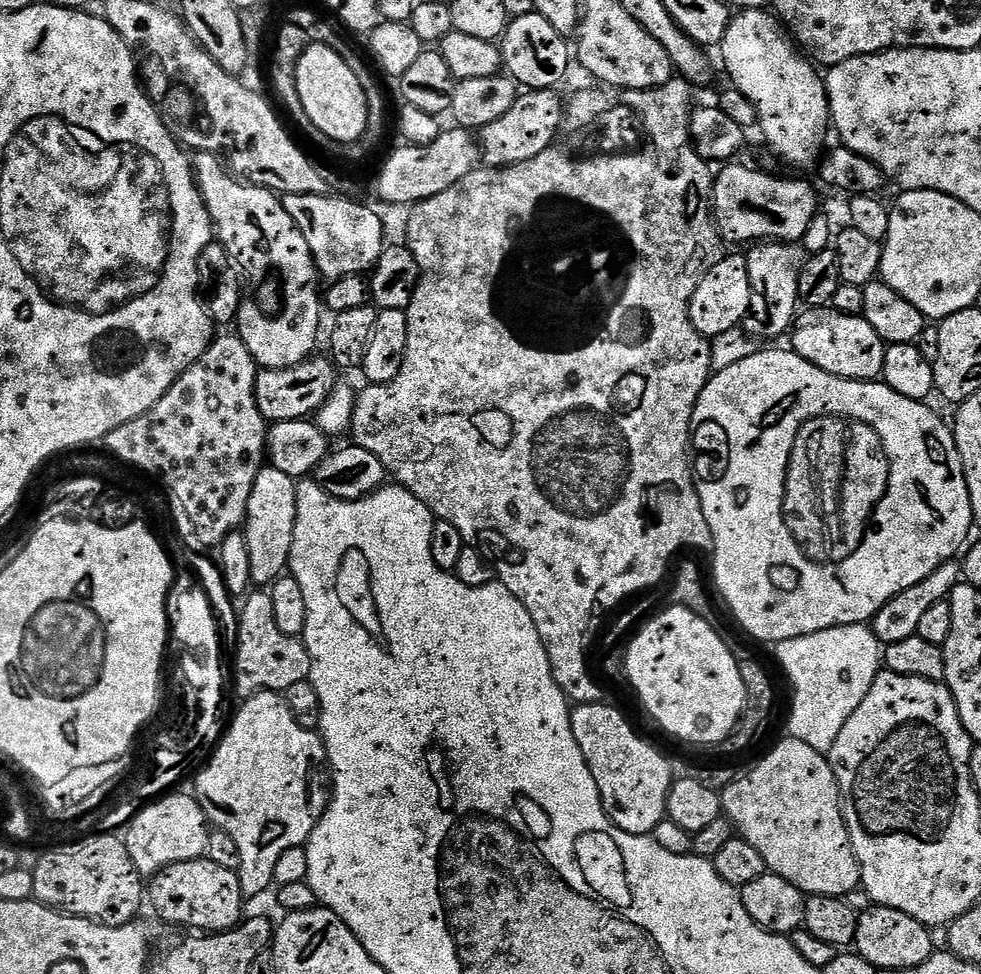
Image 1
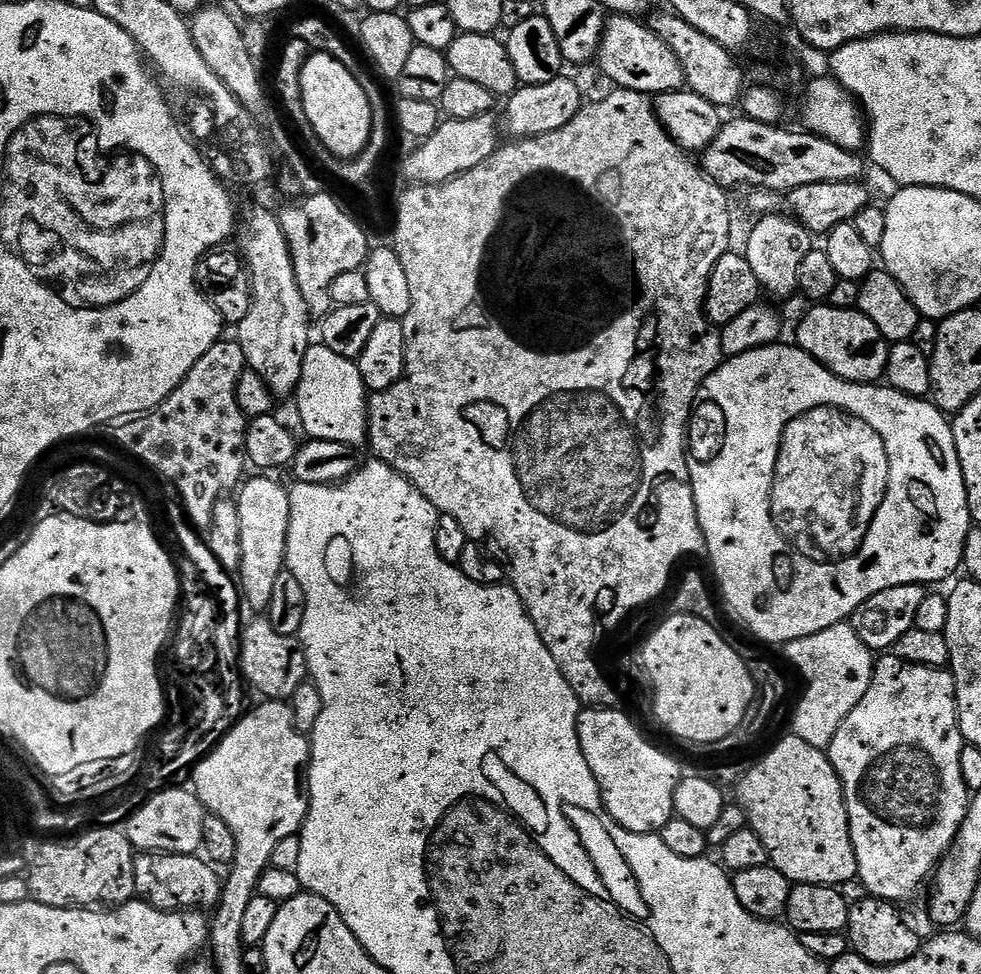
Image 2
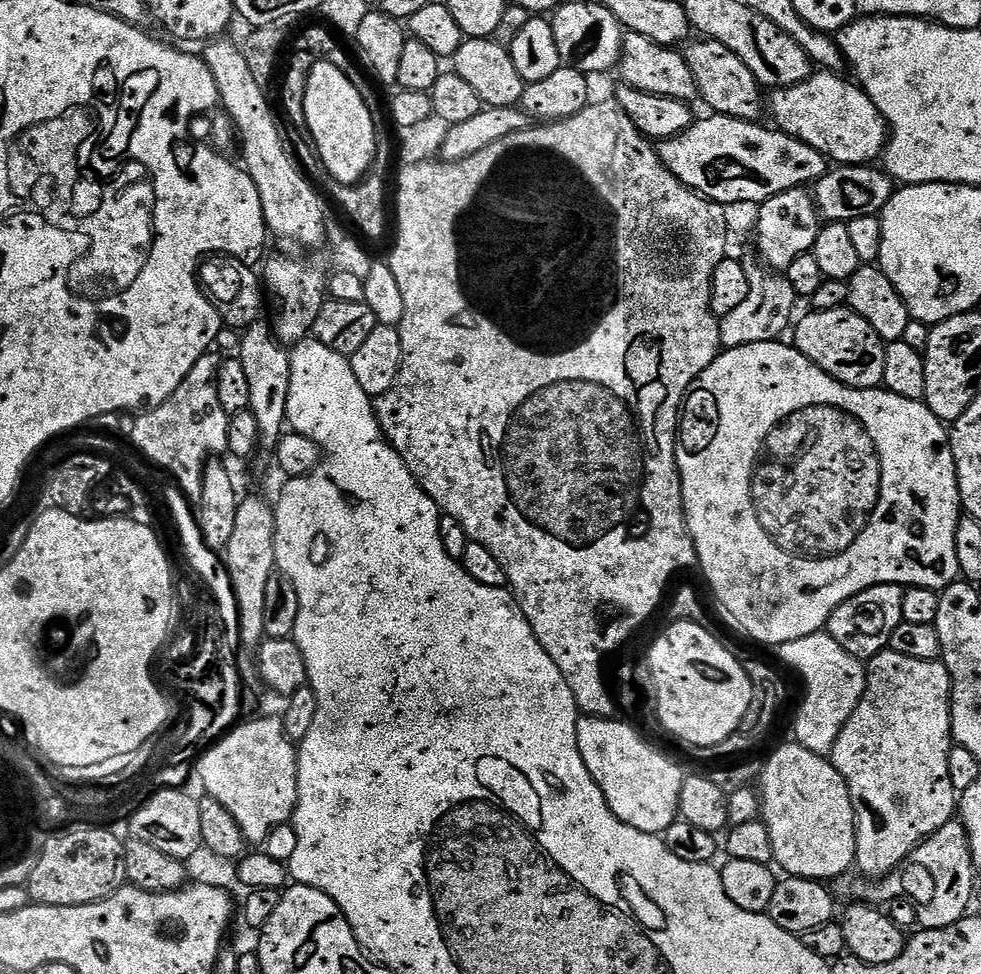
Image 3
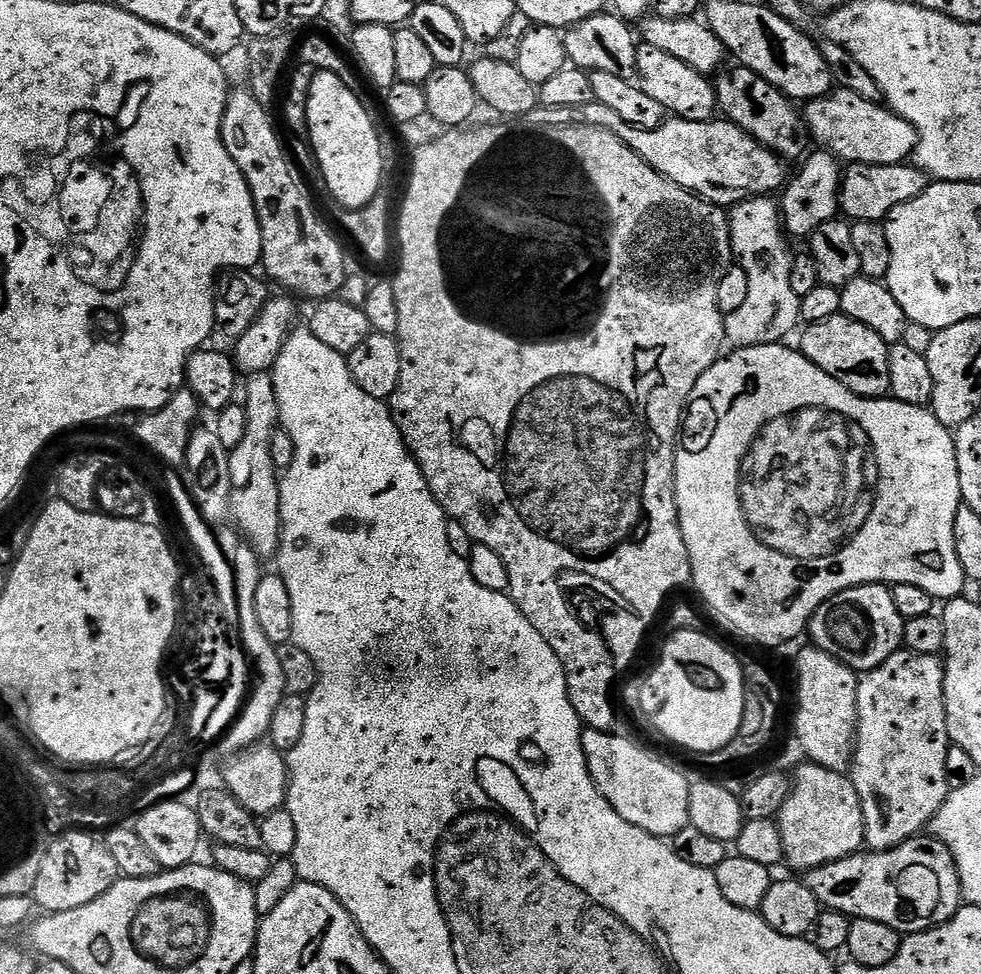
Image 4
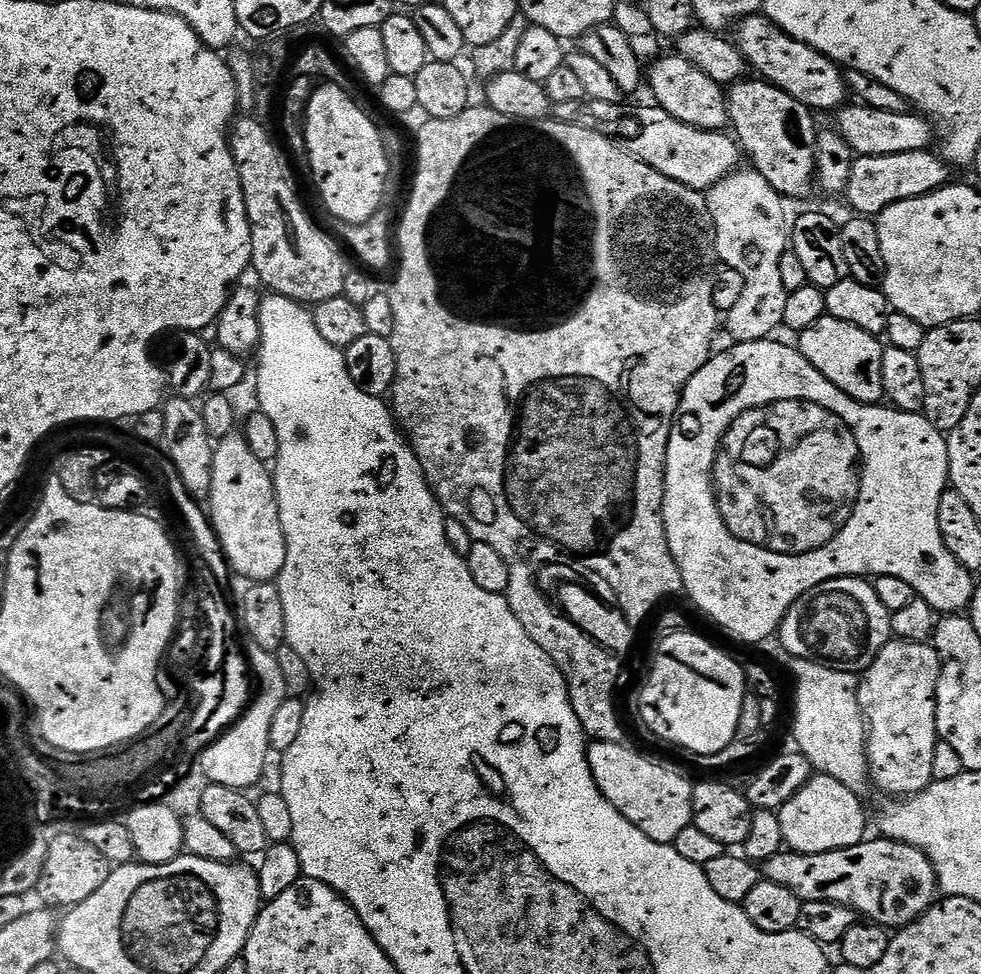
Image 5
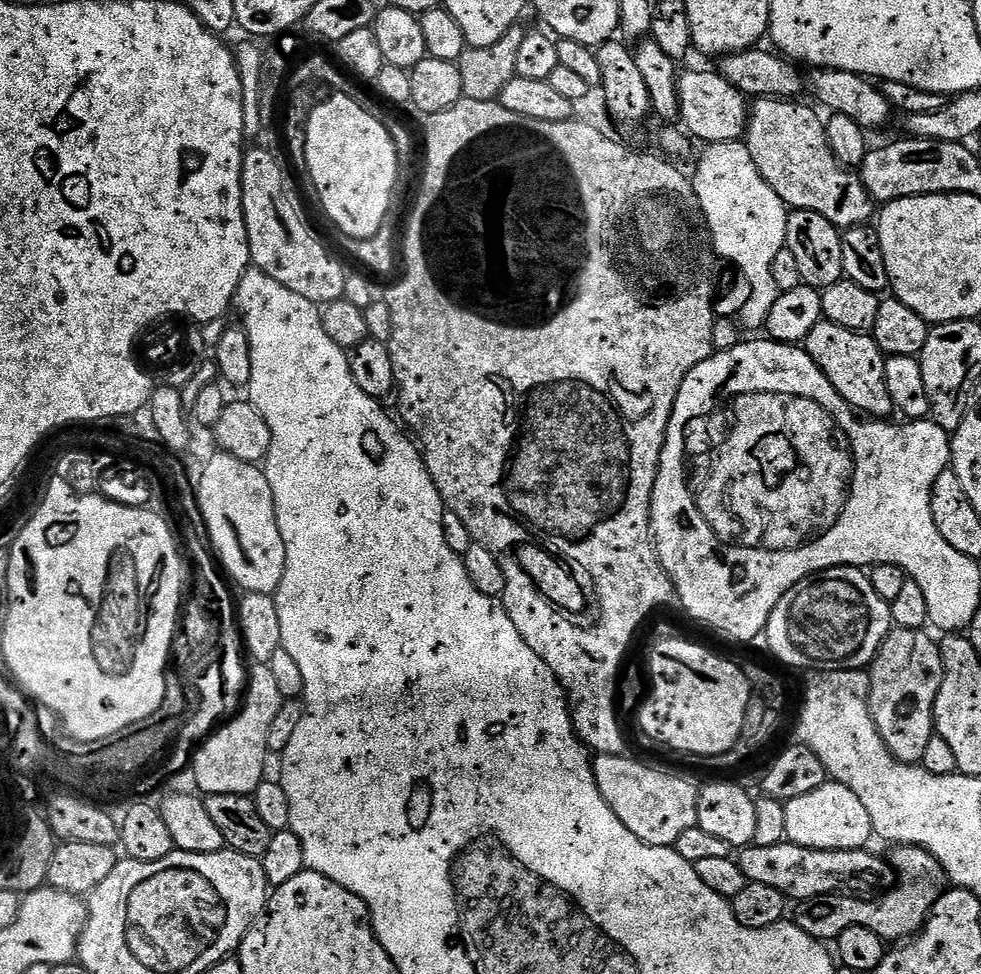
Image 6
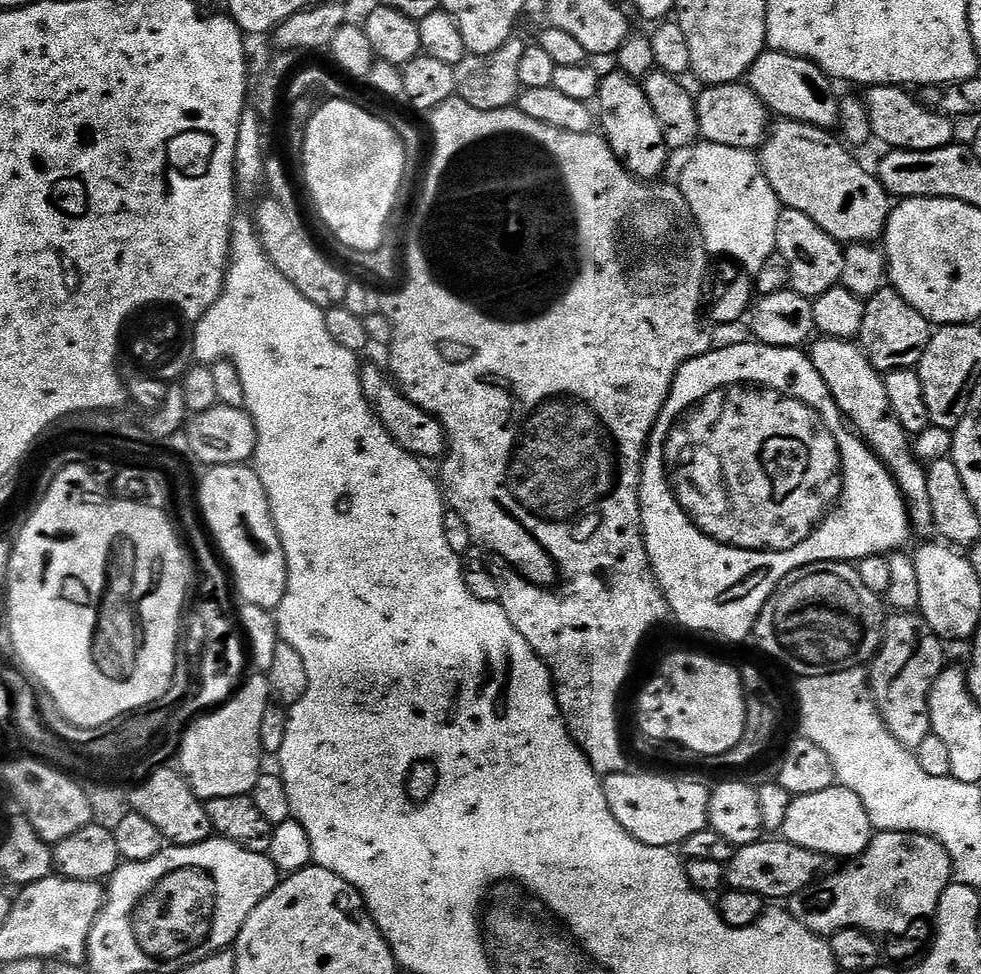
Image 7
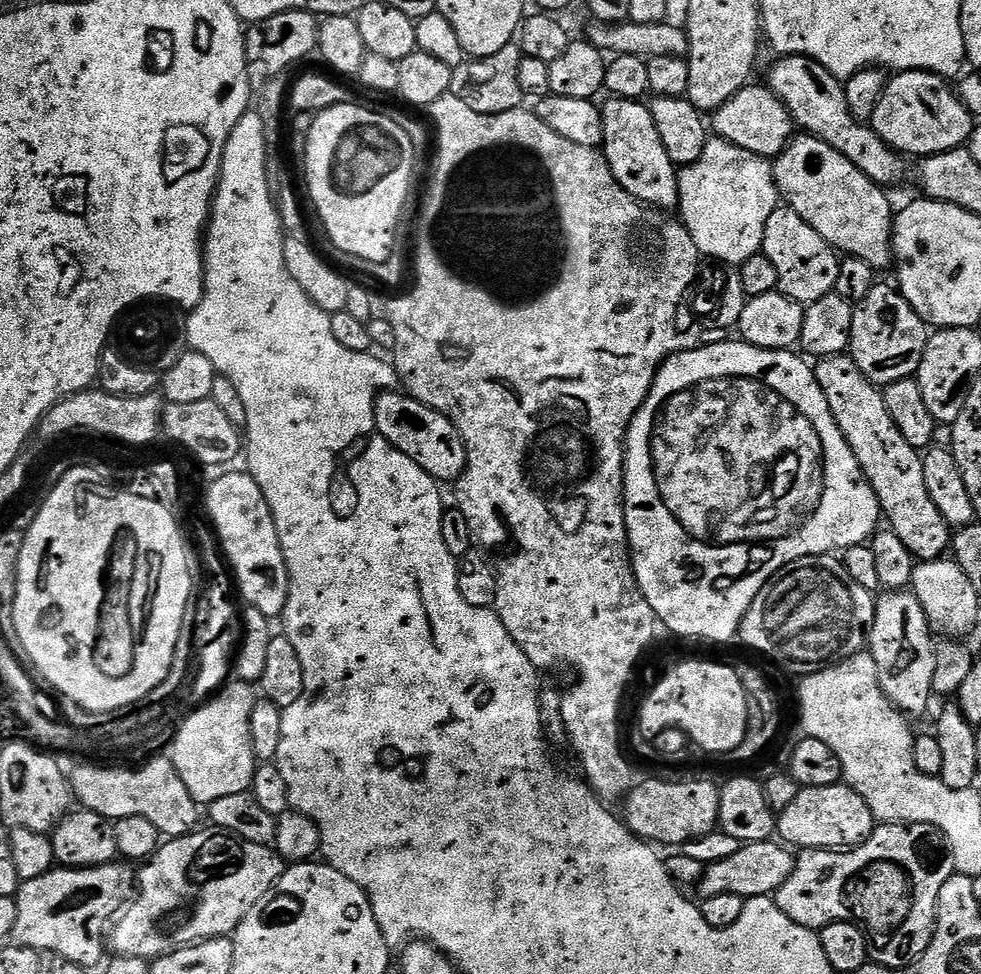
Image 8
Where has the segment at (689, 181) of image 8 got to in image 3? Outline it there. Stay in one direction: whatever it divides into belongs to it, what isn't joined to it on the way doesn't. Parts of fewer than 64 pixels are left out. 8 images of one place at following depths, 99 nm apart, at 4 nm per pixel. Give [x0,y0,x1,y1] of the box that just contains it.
[720,262,798,349]

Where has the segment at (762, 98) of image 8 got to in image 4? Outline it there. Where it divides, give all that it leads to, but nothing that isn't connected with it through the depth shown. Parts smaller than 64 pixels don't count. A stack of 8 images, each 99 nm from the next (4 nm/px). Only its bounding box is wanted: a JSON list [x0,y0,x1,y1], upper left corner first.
[634,43,718,122]

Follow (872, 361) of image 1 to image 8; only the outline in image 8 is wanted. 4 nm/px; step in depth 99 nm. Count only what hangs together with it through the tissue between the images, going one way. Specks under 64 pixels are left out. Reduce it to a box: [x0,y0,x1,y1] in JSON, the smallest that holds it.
[814,354,953,561]

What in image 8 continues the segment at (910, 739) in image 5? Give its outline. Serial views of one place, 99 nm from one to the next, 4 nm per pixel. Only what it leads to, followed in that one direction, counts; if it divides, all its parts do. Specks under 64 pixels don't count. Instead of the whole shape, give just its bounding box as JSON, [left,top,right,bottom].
[866,590,935,717]

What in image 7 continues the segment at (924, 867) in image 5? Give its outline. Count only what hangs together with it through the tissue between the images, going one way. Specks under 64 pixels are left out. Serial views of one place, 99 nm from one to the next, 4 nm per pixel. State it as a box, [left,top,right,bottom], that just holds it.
[726,838,826,902]

